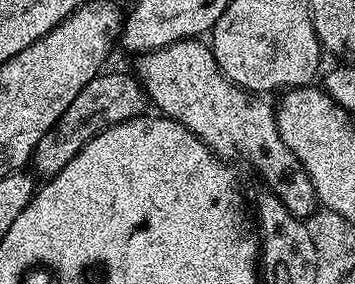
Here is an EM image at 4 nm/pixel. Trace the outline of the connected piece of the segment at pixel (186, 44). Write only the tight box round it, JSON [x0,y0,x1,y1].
[134,38,318,220]

